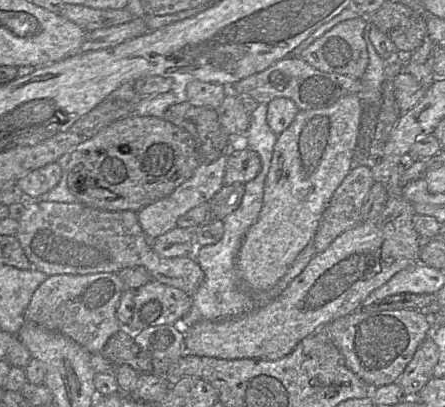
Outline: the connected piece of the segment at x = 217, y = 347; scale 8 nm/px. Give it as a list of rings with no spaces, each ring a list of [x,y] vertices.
[[[389,196],[382,211],[374,218],[361,221],[346,230],[322,252],[317,253],[304,270],[267,305],[240,317],[219,321],[200,321],[185,332],[186,354],[221,359],[257,358],[276,360],[291,353],[304,338],[330,322],[357,311],[369,295],[396,273],[419,262],[419,234],[413,226],[413,206],[403,196]]]

